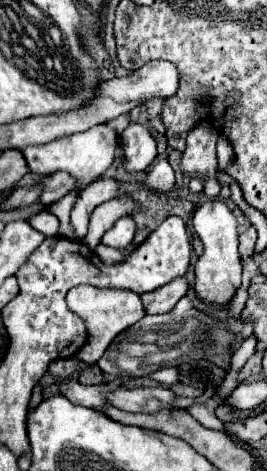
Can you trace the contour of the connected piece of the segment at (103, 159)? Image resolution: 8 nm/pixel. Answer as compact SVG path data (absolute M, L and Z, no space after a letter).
M97 124L85 132L77 132L77 134L71 134L71 136L63 136L63 138L57 138L49 144L43 144L43 146L29 146L23 150L23 156L27 160L27 166L33 174L53 174L53 172L69 172L73 178L75 178L75 188L71 192L67 192L61 200L53 202L47 206L49 212L53 212L59 220L61 220L61 228L59 232L65 232L67 238L71 238L71 230L69 230L69 214L71 214L71 208L75 206L75 200L79 196L79 192L89 186L91 182L99 180L107 170L109 166L113 164L115 160L115 148L117 148L119 140L117 140L117 132L109 126L109 124Z

